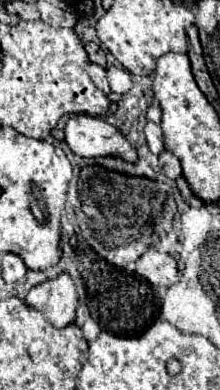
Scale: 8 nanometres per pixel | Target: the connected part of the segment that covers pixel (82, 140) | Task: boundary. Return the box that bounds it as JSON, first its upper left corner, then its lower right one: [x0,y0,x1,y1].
[65,113,137,161]

